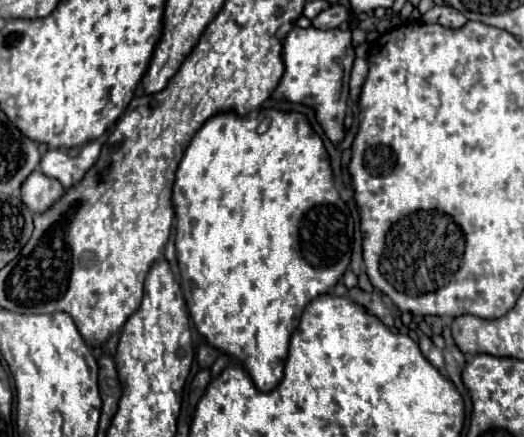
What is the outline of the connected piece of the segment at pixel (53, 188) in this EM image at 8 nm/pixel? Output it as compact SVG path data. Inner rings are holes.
M35 170L21 186L21 200L33 214L37 214L45 212L49 204L55 204L61 198L61 192L65 192L65 188L59 180L47 178L41 170Z

